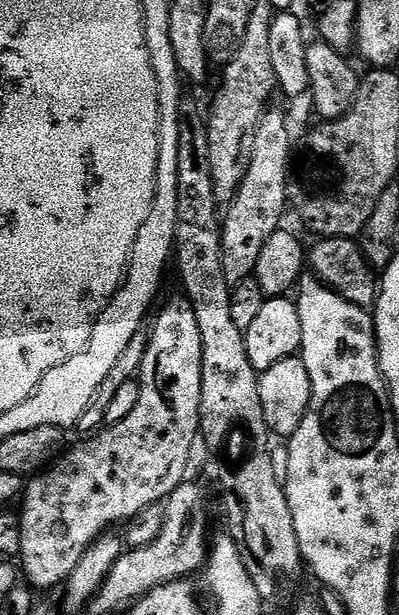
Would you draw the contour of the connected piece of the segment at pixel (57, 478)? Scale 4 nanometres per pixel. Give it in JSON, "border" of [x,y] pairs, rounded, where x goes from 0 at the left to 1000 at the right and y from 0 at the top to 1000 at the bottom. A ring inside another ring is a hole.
{"border":[[[464,481],[449,485],[429,485],[409,498],[409,506],[388,517],[378,537],[368,543],[368,564],[363,566],[363,579],[358,589],[348,595],[343,620],[348,623],[348,642],[343,644],[343,663],[333,663],[333,670],[323,670],[323,676],[313,676],[313,683],[303,683],[281,693],[261,691],[256,696],[236,701],[226,709],[206,714],[201,725],[180,728],[170,738],[150,737],[115,761],[95,766],[75,779],[78,785],[65,785],[63,795],[53,803],[53,815],[45,818],[43,847],[48,850],[48,888],[43,907],[45,919],[53,922],[53,933],[70,940],[65,945],[75,948],[90,961],[113,959],[123,953],[165,948],[168,940],[193,922],[193,914],[203,911],[208,894],[226,885],[236,875],[248,873],[271,859],[296,857],[301,852],[316,852],[323,844],[353,833],[353,826],[363,826],[386,816],[406,818],[416,813],[441,793],[464,782],[459,771],[469,764],[469,743],[479,738],[479,711],[491,711],[499,699],[499,659],[504,657],[504,540],[494,535],[494,514],[484,514],[484,494],[474,494],[474,488]]]}

